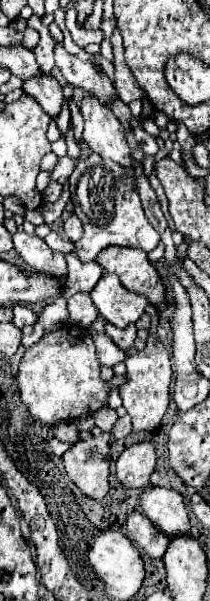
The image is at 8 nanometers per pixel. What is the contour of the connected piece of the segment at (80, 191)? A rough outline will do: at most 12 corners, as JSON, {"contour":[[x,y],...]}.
{"contour":[[76,162],[68,180],[82,262],[108,246],[146,252],[144,216],[132,168]]}

